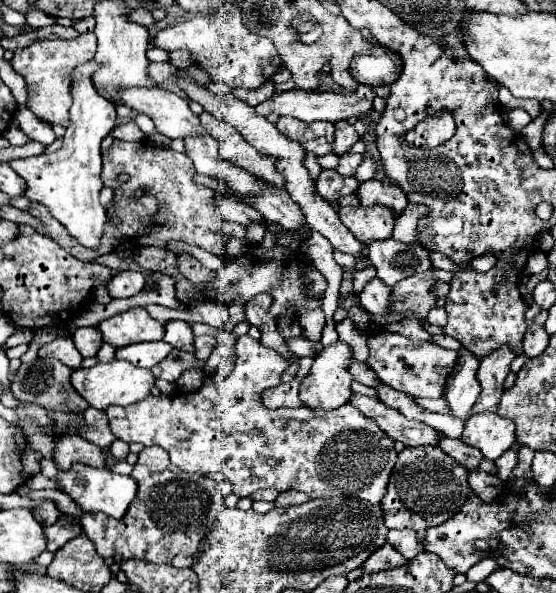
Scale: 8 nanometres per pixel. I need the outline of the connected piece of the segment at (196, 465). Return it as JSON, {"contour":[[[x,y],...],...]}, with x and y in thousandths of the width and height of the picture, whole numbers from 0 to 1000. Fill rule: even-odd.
{"contour":[[[437,565],[426,575],[426,616],[412,636],[372,636],[358,659],[326,669],[268,666],[261,676],[228,686],[203,683],[192,690],[200,727],[210,740],[228,747],[250,744],[264,754],[293,754],[308,767],[308,781],[336,798],[372,801],[379,794],[397,794],[415,811],[426,838],[448,838],[466,825],[498,825],[502,831],[531,825],[552,831],[559,841],[638,838],[682,852],[692,835],[703,791],[714,777],[707,740],[696,737],[674,710],[664,710],[664,703],[628,680],[599,696],[556,696],[545,686],[480,690],[466,673],[466,659],[502,649],[505,629],[516,616],[520,612],[513,612],[505,599],[477,589],[448,565]]]}

